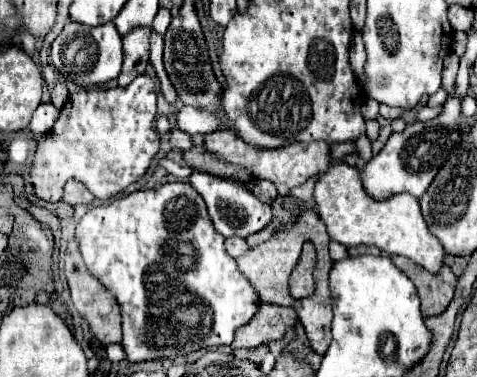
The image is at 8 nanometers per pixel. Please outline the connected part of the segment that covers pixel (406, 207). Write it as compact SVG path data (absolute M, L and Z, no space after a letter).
M331 162L329 168L317 176L313 198L319 218L325 222L331 240L337 240L345 246L377 246L387 254L407 256L433 274L439 272L445 250L441 242L427 230L419 210L419 200L411 198L411 194L397 194L387 200L375 200L363 190L361 174L355 166L347 162Z

